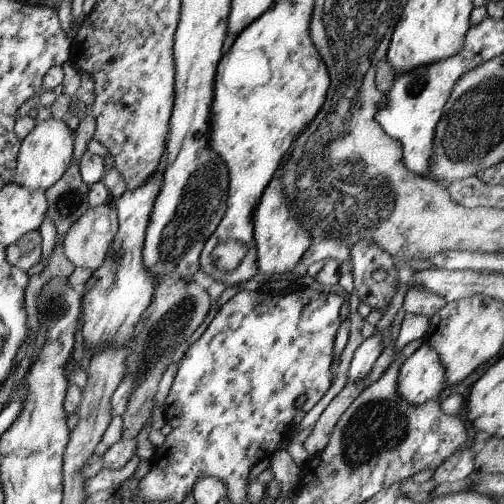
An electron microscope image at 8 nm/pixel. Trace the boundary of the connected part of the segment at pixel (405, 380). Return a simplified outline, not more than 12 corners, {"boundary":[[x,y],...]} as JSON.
{"boundary":[[424,340],[400,366],[408,404],[438,399],[447,386],[440,356]]}

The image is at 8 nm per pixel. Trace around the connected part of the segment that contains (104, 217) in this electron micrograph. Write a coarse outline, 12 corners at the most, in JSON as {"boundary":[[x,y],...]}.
{"boundary":[[113,203],[88,208],[65,234],[75,268],[98,270],[119,232]]}

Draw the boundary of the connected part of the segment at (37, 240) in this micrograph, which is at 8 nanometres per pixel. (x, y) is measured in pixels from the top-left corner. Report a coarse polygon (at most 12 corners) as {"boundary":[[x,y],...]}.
{"boundary":[[39,230],[7,247],[10,264],[28,272],[42,258]]}

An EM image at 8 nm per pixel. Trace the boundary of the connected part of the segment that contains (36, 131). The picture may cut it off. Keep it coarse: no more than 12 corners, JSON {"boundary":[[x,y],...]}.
{"boundary":[[53,116],[22,140],[14,183],[46,191],[72,162],[72,132]]}

